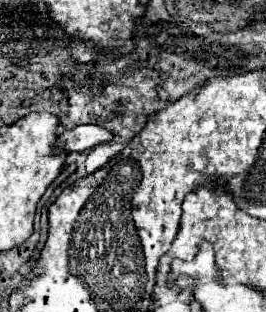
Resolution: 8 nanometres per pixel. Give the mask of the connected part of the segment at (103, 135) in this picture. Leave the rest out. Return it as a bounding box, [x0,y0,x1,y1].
[58,125,114,153]

